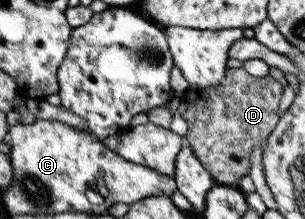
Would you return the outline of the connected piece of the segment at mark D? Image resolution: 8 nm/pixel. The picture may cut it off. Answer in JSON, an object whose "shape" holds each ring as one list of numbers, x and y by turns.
{"shape":[[242,67,228,69,219,85,199,89,189,87,183,94,177,112,188,121,186,142,217,184,237,187,242,176,249,174,252,150,265,142,277,125,282,92,282,84,271,75,255,77]]}

